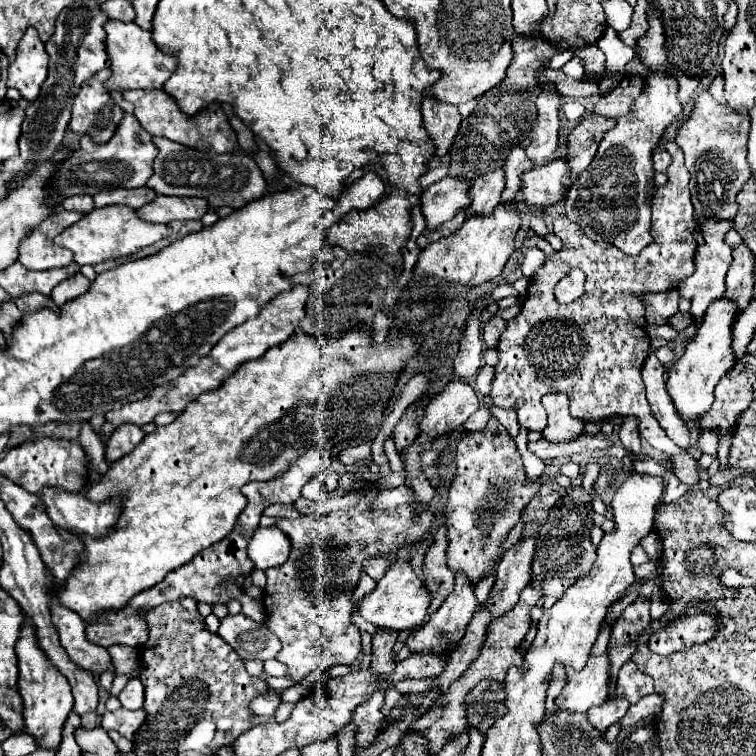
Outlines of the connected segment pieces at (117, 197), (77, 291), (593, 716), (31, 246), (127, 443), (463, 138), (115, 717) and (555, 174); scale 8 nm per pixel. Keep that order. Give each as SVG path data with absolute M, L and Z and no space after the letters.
M139 187L139 189L109 189L109 191L99 191L93 195L95 207L107 207L107 205L127 205L133 209L139 209L153 201L157 197L155 191L149 187Z
M77 273L73 277L65 279L53 291L51 291L51 299L55 301L57 307L61 307L65 301L81 295L83 291L89 289L89 279L83 273Z
M615 697L615 699L611 699L611 701L605 701L605 703L599 705L599 707L591 707L591 709L587 711L587 719L589 719L589 723L603 735L609 725L617 723L617 721L625 715L627 709L629 709L629 701Z
M59 207L53 215L49 215L49 219L37 225L31 231L31 235L21 243L17 261L21 261L23 267L33 271L67 267L69 263L73 263L73 253L69 249L57 247L53 239L79 219L81 219L79 213L65 211Z
M125 423L121 427L117 427L107 443L107 461L117 461L121 457L125 457L129 451L133 451L141 439L145 437L145 431L133 423Z
M521 35L513 37L513 61L505 79L489 89L477 103L475 111L461 121L459 133L455 135L455 143L449 151L449 175L465 181L477 179L477 175L485 175L485 171L495 171L505 167L505 159L513 147L521 145L533 123L537 119L535 99L541 93L535 81L535 71L539 63L545 59L549 61L557 49L550 43L536 39L521 39Z
M119 707L117 711L105 711L103 719L101 719L101 727L105 731L119 731L123 737L133 739L133 731L139 729L139 725L145 721L145 711L137 709L137 711L129 711Z
M557 159L539 169L533 167L521 175L521 185L521 199L525 205L555 205L565 197L565 189L571 185L569 165L565 159Z

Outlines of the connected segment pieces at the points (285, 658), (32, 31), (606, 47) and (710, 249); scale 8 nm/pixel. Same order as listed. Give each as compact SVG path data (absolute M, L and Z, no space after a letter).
M341 473L339 475L339 485L337 493L339 495L357 495L359 503L347 511L331 511L327 515L299 515L297 519L287 519L281 517L275 527L281 529L289 541L291 541L291 553L287 563L281 567L267 569L267 587L263 593L263 605L265 605L265 625L269 627L271 633L279 637L283 643L283 649L277 653L277 661L287 665L287 677L299 683L307 673L315 669L329 669L333 665L345 663L351 665L357 655L361 653L361 631L353 623L353 593L357 589L357 583L363 575L363 561L371 557L385 557L385 555L395 555L403 547L409 547L417 543L433 523L433 511L429 505L425 507L415 507L415 505L403 505L401 509L393 511L377 511L371 509L373 499L377 499L379 489L363 489L365 481L361 481L355 473Z
M29 27L23 35L17 57L11 61L9 67L9 81L7 87L19 89L21 97L27 101L35 101L39 89L49 73L49 53L45 51L43 41L37 35L35 27Z
M613 27L605 29L605 35L601 35L601 39L597 41L597 45L601 45L601 51L605 53L607 61L605 61L605 71L597 75L597 81L613 77L613 75L621 75L625 71L625 65L635 57L635 49L627 47L617 31Z
M697 219L697 225L705 237L705 245L697 247L695 253L695 273L689 275L689 279L685 279L677 289L681 293L681 297L689 299L691 303L691 317L693 323L697 325L701 321L701 317L705 315L709 303L715 297L721 297L725 293L725 275L733 263L733 255L731 255L731 247L723 243L725 233L731 229L733 221L713 221L713 219Z

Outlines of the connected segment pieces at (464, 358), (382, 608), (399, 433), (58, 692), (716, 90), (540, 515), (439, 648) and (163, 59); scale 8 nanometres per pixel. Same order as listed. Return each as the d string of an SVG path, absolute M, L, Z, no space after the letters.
M475 313L467 319L467 329L463 337L463 345L459 347L459 353L453 363L453 373L461 379L477 375L481 367L481 353L483 353L483 341L481 341L481 313Z
M393 559L391 569L385 573L385 577L377 581L377 587L369 595L365 595L365 599L361 599L359 617L373 625L387 627L393 631L411 631L413 627L423 623L429 603L431 595L427 587L423 587L423 581L413 573L411 565L407 561Z
M409 405L407 411L403 413L401 421L397 423L397 427L395 427L393 433L391 433L391 437L395 439L397 451L401 451L401 449L405 449L407 445L411 445L413 439L419 435L419 427L417 427L417 423L415 423L415 419L417 419L415 411L417 411L417 405Z
M25 615L25 623L23 623L15 651L19 659L17 689L23 699L25 729L29 735L41 741L39 743L41 747L59 747L63 723L73 707L73 695L69 691L69 681L65 679L65 675L61 675L57 667L53 667L49 659L45 659L45 655L41 655L41 649L37 647L37 639L33 639L33 625L29 623L27 615Z
M719 73L711 82L709 92L713 98L720 104L725 105L726 100L724 97L724 77Z
M555 493L533 497L531 503L529 503L527 509L525 509L525 515L523 515L525 525L527 525L529 521L537 521L539 525L543 525L543 523L547 521L547 513L549 513L549 509L555 505L555 501L557 501L557 495L555 495Z
M455 575L453 593L443 601L443 605L429 617L429 621L421 629L411 631L407 639L407 647L415 653L443 653L451 643L461 641L475 609L477 609L475 587L469 587L469 579L465 579L465 575Z
M107 21L105 23L105 53L111 61L111 77L103 83L103 87L111 93L115 89L159 89L173 75L175 59L163 55L151 39L149 31L143 31L137 23L123 21Z

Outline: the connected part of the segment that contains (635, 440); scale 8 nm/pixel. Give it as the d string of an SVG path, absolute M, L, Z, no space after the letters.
M623 419L619 429L619 439L629 451L641 449L641 433L639 433L639 419Z

